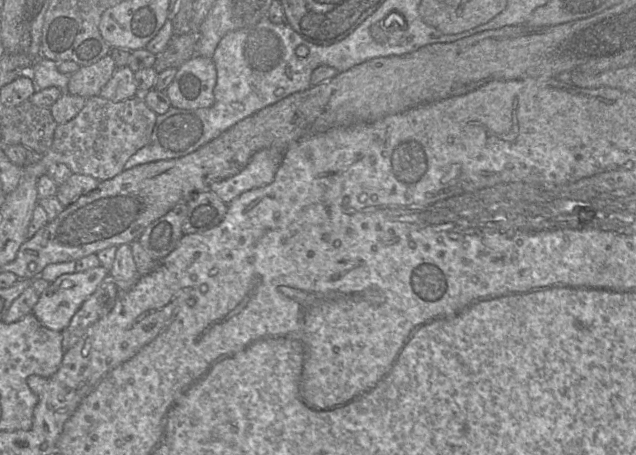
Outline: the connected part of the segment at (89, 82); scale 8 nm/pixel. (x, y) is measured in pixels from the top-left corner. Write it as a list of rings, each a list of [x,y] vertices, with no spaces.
[[[110,55],[92,65],[81,66],[77,72],[69,76],[68,93],[85,98],[99,96],[116,68],[117,65]]]

